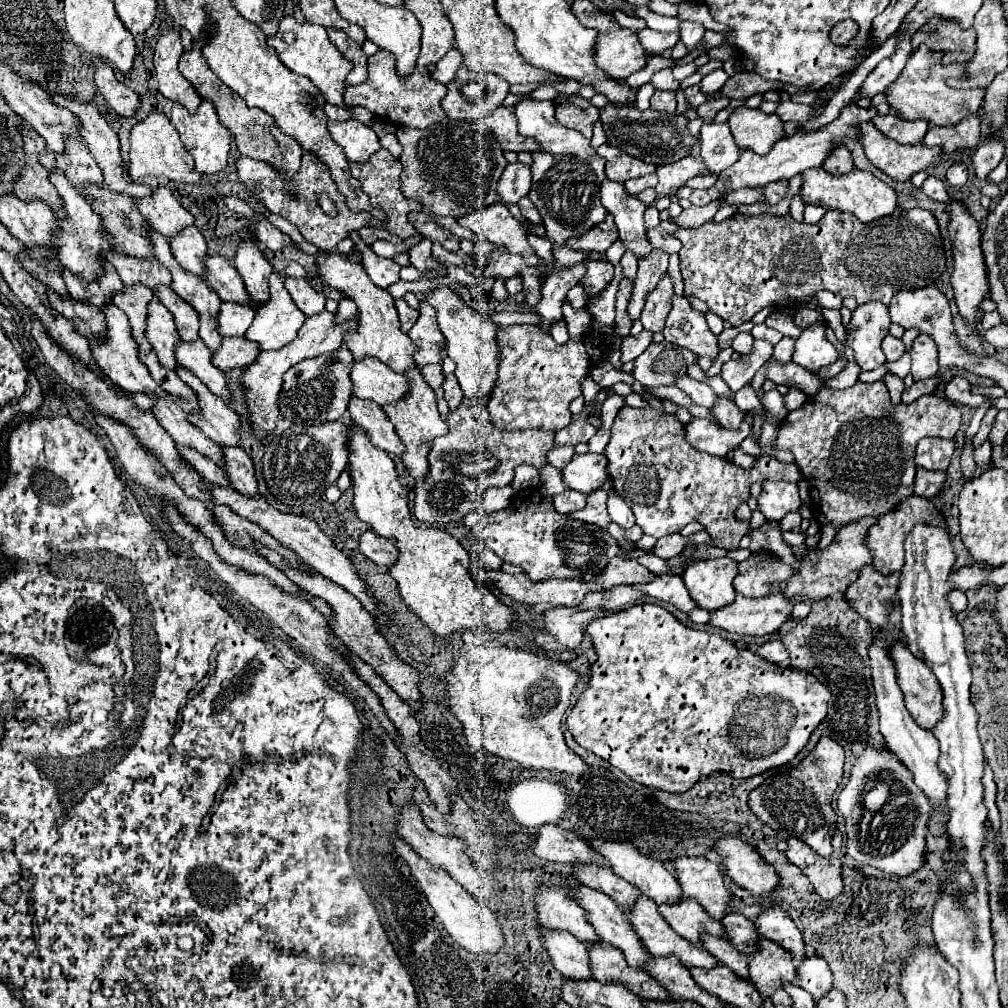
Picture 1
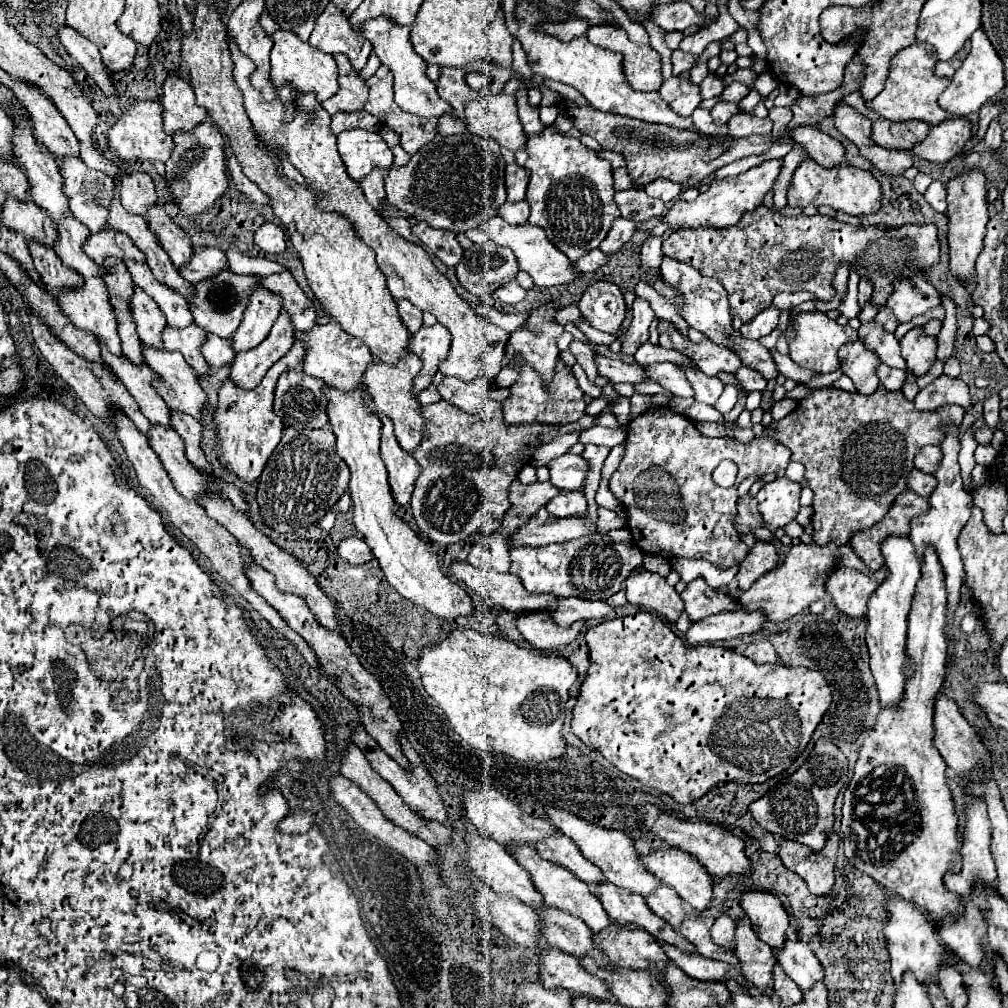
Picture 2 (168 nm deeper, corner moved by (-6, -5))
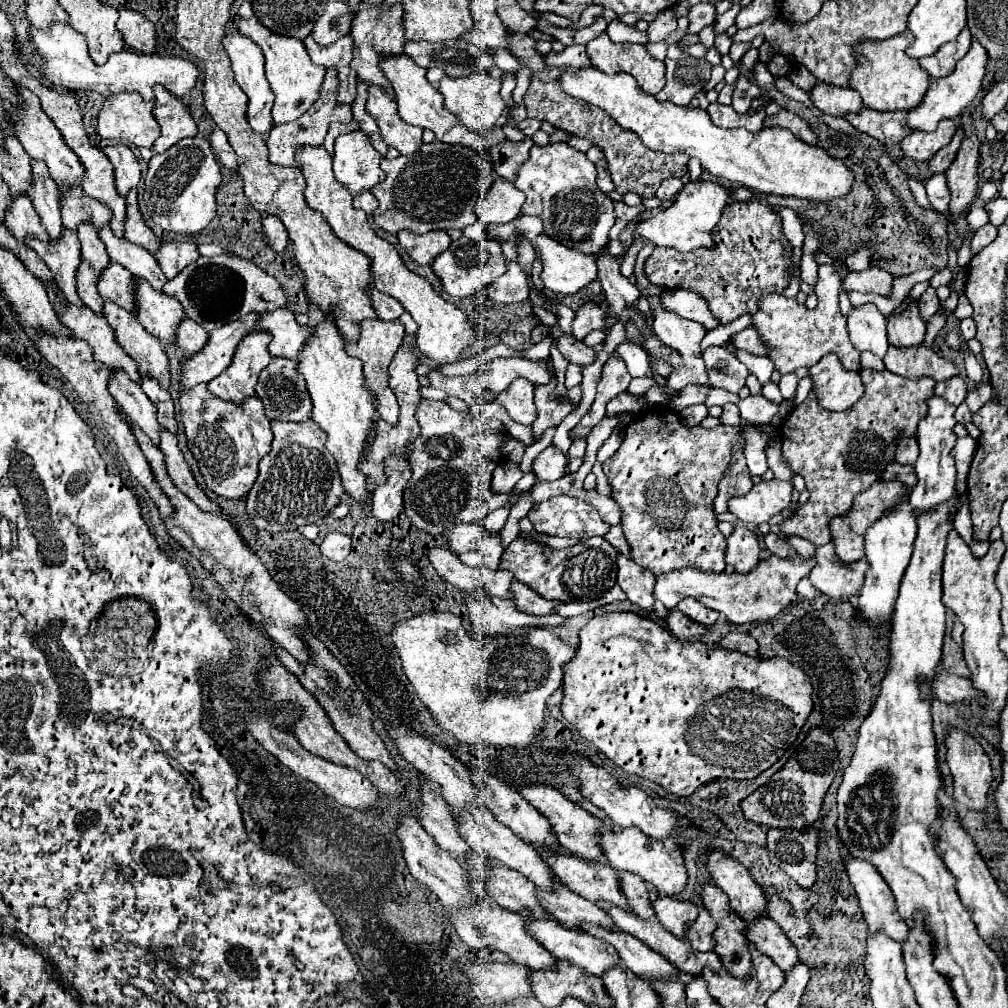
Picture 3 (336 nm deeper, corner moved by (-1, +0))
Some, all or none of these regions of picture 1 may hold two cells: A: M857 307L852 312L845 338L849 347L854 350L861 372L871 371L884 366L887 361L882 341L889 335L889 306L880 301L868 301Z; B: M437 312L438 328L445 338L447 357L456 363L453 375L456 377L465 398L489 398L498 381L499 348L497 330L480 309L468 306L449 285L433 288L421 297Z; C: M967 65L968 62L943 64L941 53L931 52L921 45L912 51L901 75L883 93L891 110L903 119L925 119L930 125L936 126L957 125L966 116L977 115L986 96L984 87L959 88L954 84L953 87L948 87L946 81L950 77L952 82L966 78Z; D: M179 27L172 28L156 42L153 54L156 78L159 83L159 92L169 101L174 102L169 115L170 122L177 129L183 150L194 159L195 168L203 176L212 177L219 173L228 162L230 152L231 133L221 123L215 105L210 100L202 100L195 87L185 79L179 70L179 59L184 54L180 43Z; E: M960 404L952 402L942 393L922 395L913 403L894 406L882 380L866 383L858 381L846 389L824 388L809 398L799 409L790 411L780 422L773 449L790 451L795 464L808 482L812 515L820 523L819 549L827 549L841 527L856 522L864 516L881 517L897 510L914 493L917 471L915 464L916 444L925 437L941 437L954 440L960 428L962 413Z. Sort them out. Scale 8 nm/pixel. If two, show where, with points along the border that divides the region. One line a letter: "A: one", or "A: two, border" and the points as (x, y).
A: one
B: one
C: one
D: two, border (202, 100), (192, 113), (179, 102), (174, 102)
E: one

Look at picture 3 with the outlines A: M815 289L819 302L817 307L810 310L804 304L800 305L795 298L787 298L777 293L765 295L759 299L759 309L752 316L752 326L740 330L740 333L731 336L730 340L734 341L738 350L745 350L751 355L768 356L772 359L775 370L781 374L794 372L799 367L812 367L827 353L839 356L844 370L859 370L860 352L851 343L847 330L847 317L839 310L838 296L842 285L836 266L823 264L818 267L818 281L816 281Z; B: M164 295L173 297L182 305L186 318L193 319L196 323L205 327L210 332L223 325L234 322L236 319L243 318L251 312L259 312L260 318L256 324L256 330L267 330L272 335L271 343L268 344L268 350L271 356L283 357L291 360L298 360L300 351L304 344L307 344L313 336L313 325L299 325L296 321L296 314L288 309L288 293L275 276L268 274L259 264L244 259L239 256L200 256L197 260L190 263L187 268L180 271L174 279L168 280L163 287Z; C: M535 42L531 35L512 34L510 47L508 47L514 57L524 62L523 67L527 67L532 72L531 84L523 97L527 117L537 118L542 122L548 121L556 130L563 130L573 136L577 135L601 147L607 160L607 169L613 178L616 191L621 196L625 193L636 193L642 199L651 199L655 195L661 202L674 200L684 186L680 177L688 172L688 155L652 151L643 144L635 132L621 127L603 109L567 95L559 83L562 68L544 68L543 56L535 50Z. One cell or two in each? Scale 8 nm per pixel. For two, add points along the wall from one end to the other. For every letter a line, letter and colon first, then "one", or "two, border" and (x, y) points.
A: two, border (753, 326), (753, 329), (767, 348), (768, 355)
B: two, border (287, 308), (275, 308), (270, 311), (263, 311), (260, 314)
C: two, border (679, 178), (676, 176), (667, 177), (658, 186), (654, 194)

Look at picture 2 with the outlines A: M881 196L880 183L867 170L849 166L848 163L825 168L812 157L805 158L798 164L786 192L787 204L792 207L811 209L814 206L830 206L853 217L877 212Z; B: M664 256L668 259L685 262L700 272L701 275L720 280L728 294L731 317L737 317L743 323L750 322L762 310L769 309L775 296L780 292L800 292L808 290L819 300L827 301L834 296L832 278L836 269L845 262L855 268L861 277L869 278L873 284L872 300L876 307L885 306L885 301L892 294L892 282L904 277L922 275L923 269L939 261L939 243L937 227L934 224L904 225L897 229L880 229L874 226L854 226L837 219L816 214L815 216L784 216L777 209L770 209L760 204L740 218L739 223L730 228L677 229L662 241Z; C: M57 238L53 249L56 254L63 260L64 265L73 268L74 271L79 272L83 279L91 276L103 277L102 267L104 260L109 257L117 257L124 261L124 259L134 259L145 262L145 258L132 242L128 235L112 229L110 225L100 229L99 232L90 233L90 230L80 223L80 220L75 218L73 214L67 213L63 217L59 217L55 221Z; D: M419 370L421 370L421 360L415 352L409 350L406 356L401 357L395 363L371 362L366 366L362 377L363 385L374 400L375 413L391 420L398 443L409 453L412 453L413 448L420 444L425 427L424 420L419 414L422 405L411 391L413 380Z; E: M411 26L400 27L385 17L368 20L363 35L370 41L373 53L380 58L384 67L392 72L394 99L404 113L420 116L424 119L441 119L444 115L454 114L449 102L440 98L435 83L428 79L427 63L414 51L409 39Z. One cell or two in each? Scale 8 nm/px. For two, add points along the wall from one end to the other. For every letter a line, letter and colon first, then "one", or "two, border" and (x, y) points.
A: one
B: one
C: two, border (90, 233), (85, 238), (81, 248), (101, 267)
D: one
E: one

